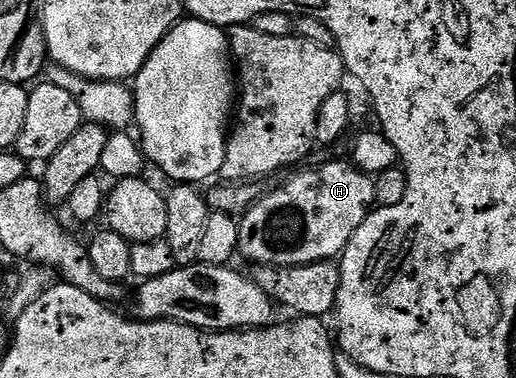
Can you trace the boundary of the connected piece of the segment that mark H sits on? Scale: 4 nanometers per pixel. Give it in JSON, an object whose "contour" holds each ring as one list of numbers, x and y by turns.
{"contour":[[348,160,329,161,318,169,305,169,297,173,286,185,258,196,250,209,246,209,239,224,239,253,253,265,314,265,316,261,333,261,344,253,351,235,359,231,363,219,375,208,375,183]]}

